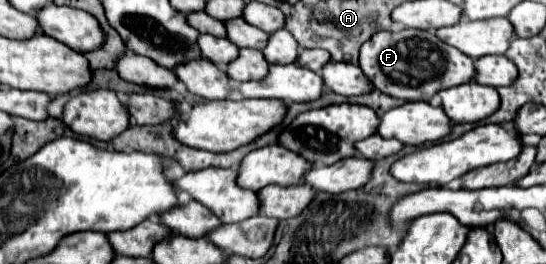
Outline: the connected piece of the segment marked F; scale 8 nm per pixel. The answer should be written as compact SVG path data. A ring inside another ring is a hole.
M400 30L376 32L360 50L360 68L368 80L384 94L402 100L430 100L436 92L474 80L474 60L454 46L438 40L428 30Z

